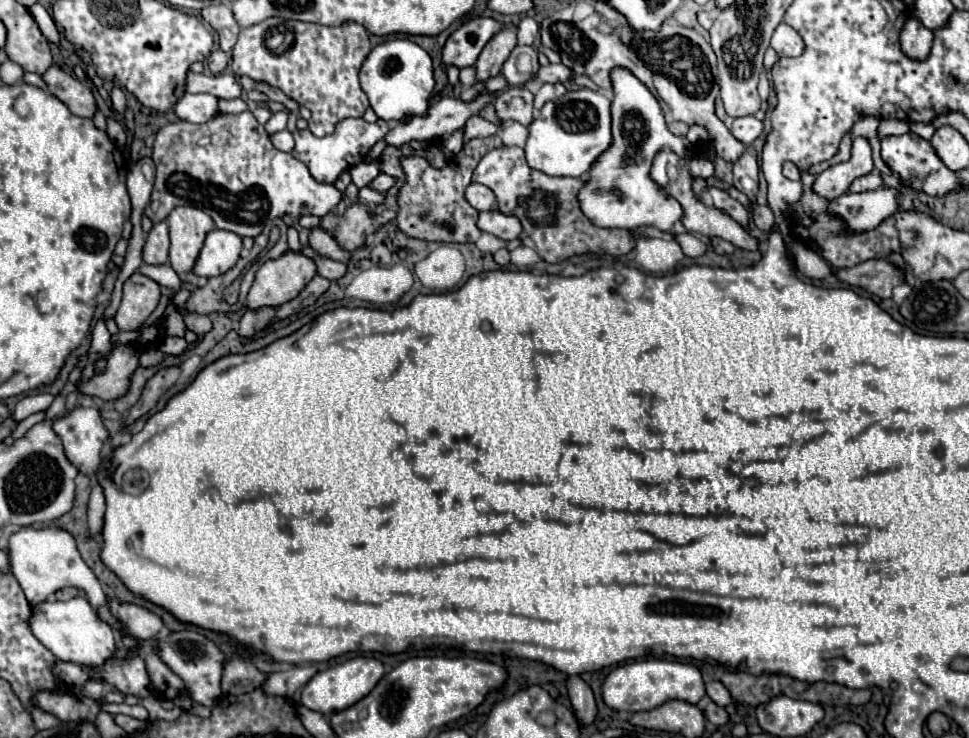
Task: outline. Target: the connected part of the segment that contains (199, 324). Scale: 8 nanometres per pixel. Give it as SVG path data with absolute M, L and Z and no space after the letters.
M181 310L183 314L183 320L185 320L185 326L189 330L193 330L197 336L203 336L205 332L211 330L211 320L209 316L201 316L201 314L195 314L195 312L187 312L187 310Z

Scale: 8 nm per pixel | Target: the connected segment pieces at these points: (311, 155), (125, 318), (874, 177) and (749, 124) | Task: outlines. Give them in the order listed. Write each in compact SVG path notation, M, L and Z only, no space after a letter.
M343 118L337 122L337 128L333 130L333 134L327 134L323 138L311 134L309 130L295 130L293 132L295 148L291 154L309 168L311 176L317 182L333 184L339 178L339 174L347 172L353 164L359 164L361 160L365 160L365 156L369 154L373 144L377 140L381 140L387 132L389 132L389 124L385 120L377 120L377 122L369 124L363 118Z
M133 272L123 284L121 306L115 314L117 326L121 330L137 330L157 308L159 298L161 298L161 286L155 280L139 272Z
M871 172L871 174L865 174L861 178L857 178L853 184L851 184L851 192L865 192L865 190L879 190L883 186L883 178L881 174L877 172Z
M755 116L735 118L731 124L731 134L743 144L753 144L753 140L763 132L763 124Z

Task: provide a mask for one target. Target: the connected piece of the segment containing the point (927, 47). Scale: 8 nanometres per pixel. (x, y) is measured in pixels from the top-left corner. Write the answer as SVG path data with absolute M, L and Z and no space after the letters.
M909 18L901 32L901 50L911 60L925 60L931 52L933 32L925 28L917 18Z

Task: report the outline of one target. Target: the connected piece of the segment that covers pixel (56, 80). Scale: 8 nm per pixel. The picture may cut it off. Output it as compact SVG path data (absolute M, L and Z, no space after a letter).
M51 64L51 68L41 78L47 84L47 90L55 98L59 98L63 104L67 104L67 108L73 114L83 116L83 118L93 118L97 104L95 104L95 96L89 90L89 86L81 84L77 78L67 74L57 64Z

